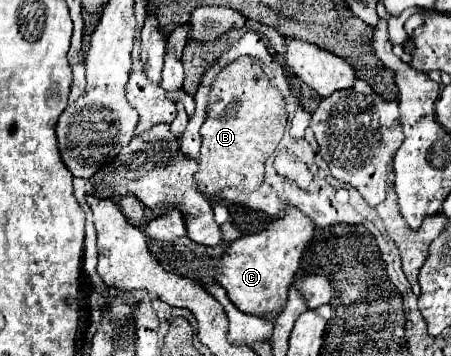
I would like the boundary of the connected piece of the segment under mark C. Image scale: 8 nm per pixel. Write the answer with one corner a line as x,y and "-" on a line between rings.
286,206
284,216
270,222
266,230
242,236
232,242
224,250
218,284
226,290
234,306
246,314
274,320
276,314
284,308
282,304
286,304
288,288
300,266
300,258
314,236
314,230
316,226
308,216
302,216
298,208

